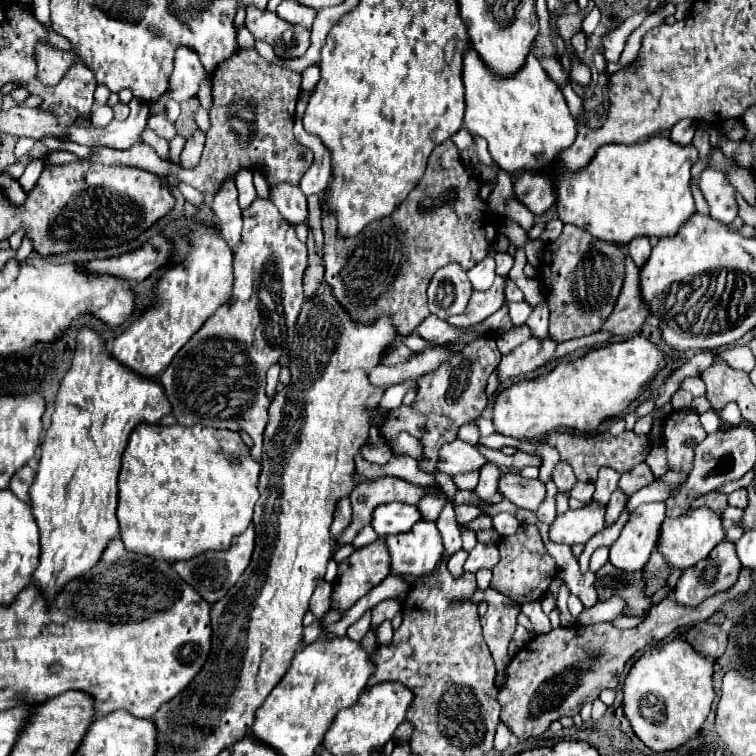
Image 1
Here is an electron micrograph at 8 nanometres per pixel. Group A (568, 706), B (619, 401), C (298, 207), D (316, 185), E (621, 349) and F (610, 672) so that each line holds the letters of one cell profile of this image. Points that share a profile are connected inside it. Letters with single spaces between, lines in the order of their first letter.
A F
B E
C
D

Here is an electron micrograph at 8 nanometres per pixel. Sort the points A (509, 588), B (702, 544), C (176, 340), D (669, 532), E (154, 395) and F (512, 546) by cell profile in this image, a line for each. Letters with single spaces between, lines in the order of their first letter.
A F
B D
C
E

